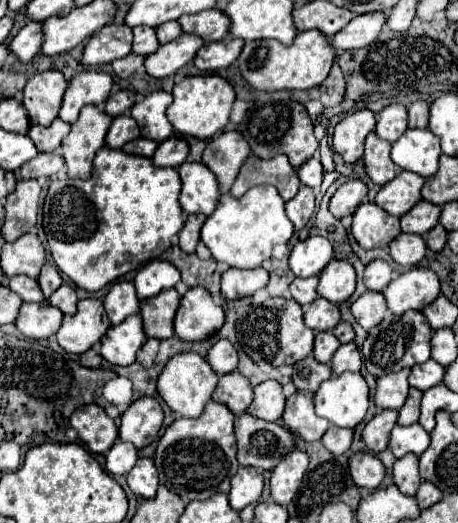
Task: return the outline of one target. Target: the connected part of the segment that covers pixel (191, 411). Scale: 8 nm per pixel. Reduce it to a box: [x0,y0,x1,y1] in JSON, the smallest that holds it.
[157,353,217,417]

